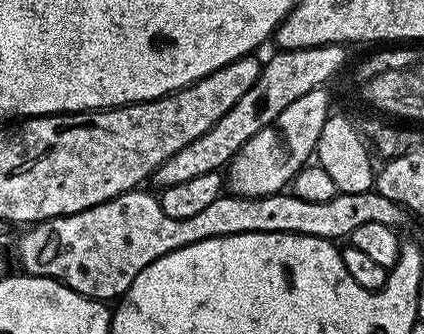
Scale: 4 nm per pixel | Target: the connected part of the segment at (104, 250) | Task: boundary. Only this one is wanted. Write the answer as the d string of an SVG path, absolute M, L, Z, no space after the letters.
M145 189L130 190L127 194L116 196L99 206L88 208L79 214L69 214L63 218L49 218L46 222L35 222L32 228L26 228L22 239L18 242L18 258L22 261L21 269L28 274L54 278L65 282L68 288L80 292L89 298L99 300L117 300L123 297L136 280L156 260L173 250L184 248L193 242L209 238L223 238L237 234L303 234L331 240L349 239L356 228L363 224L388 224L401 227L401 222L408 218L407 211L388 196L380 196L375 189L357 192L355 195L337 194L332 200L324 200L324 204L315 204L312 200L300 200L293 192L269 194L259 198L245 198L239 194L223 193L222 197L212 200L208 208L203 208L196 216L188 216L188 220L172 220L172 216L164 216L164 208L157 197L145 194Z

